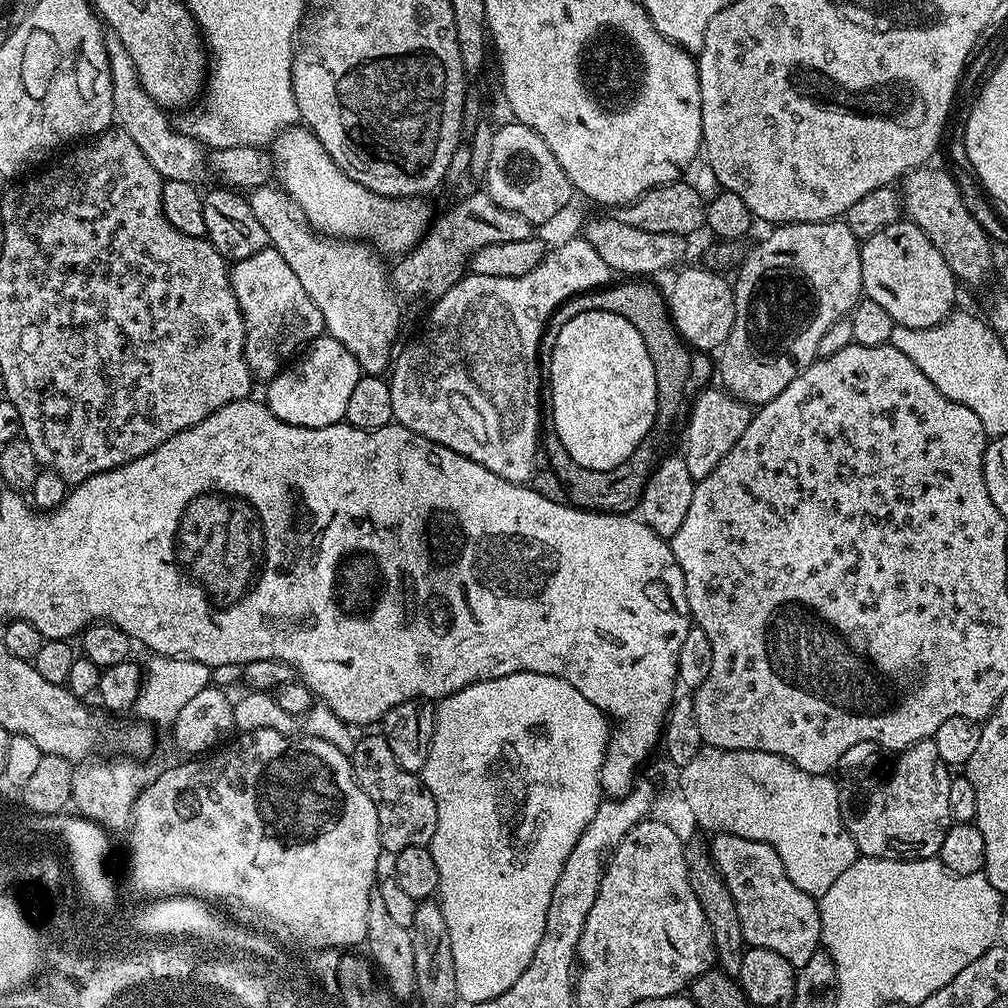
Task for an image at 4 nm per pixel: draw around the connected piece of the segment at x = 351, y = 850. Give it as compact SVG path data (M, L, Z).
M254 730L240 732L236 737L238 738L233 744L225 743L219 750L203 758L188 758L184 760L185 764L176 764L173 768L166 769L161 776L159 773L151 784L144 787L143 794L134 802L132 822L126 832L129 886L142 896L140 898L195 894L208 902L221 900L222 903L229 904L240 912L249 912L250 915L257 916L269 928L268 932L275 934L281 941L297 940L300 944L309 944L312 950L324 948L352 950L356 948L355 944L363 945L366 941L366 910L370 910L370 898L374 895L374 885L378 880L376 867L380 864L382 849L378 810L374 810L374 802L370 802L370 798L366 798L366 794L358 786L352 773L350 756L342 754L337 746L317 736L305 734L288 736L275 730Z

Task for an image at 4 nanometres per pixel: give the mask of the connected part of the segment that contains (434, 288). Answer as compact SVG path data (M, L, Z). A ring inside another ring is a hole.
M486 194L479 195L468 196L465 200L458 201L440 221L437 219L429 227L420 239L420 243L411 252L403 253L397 259L400 261L394 266L391 265L390 283L397 297L404 299L405 296L408 300L416 300L419 296L430 295L429 297L431 297L433 294L457 284L461 276L465 275L473 254L482 250L482 246L490 246L494 242L522 242L522 238L530 238L534 235L534 226L530 222L526 222L526 218L522 218L510 210L502 210L502 206L498 206Z

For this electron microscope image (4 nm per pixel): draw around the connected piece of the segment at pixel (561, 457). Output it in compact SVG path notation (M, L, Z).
M544 422L540 426L540 443L542 452L548 455L548 464L552 467L552 472L556 475L556 480L560 483L560 488L564 491L563 499L571 507L583 508L586 512L606 512L609 514L628 514L633 510L639 509L640 499L644 493L646 482L650 478L653 468L658 463L658 454L661 451L662 444L656 439L652 444L643 440L622 462L622 466L614 466L614 470L599 472L598 470L586 470L586 466L578 466L570 454L560 444L560 439L553 432L551 423Z

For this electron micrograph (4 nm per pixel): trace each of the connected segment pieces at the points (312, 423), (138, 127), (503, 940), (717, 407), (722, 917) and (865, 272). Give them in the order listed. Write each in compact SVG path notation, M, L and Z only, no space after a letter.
M327 334L309 341L299 356L296 362L291 361L269 380L264 402L280 421L290 425L317 428L341 423L346 402L362 375L357 360L337 339Z
M105 35L104 45L110 66L110 82L116 111L115 123L123 128L126 134L130 134L130 138L134 138L134 143L140 147L142 154L146 154L150 166L158 170L161 178L203 185L203 180L209 179L210 176L205 145L187 131L179 132L178 129L172 128L171 122L168 121L169 113L157 106L150 98L150 94L146 94L138 78L134 60L130 58L130 52L117 36Z
M519 672L506 674L502 678L490 678L486 682L474 682L436 704L436 725L422 779L436 800L438 822L430 851L434 866L438 866L438 903L450 934L450 950L454 954L454 978L458 978L458 997L463 1003L465 1000L468 1006L498 998L498 994L506 994L506 990L510 990L510 986L514 986L514 982L518 982L518 978L522 978L522 974L530 966L530 958L534 958L534 949L538 947L542 929L546 926L546 910L550 906L550 894L554 894L554 886L558 883L558 874L562 874L562 866L566 858L570 858L574 842L582 838L582 830L590 826L590 818L594 818L600 805L600 767L604 761L604 752L608 749L609 735L609 717L598 710L594 702L590 702L583 694L578 694L578 690L570 686L570 682L562 682L562 678L554 678L550 674Z
M709 386L696 397L692 410L688 414L684 432L684 449L682 455L686 462L686 470L690 470L693 481L705 480L709 474L730 454L734 442L742 438L746 426L750 426L754 412L749 405L737 396L721 390L719 387Z
M689 843L684 849L684 857L688 867L690 890L694 890L694 898L698 898L698 906L702 906L702 914L706 914L706 922L710 926L719 971L726 972L733 978L739 977L746 945L742 934L742 922L738 922L738 910L734 906L734 898L726 886L724 877L716 869L707 843Z
M901 218L895 220L890 226L878 230L878 234L861 243L860 257L862 258L863 295L867 299L878 302L878 306L883 306L886 314L890 314L893 325L902 328L929 328L942 322L953 311L952 303L956 300L958 281L952 275L950 266L946 266L946 258L938 254L934 242L930 242L930 238L926 238L923 230L911 220Z

